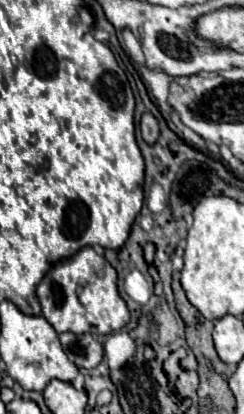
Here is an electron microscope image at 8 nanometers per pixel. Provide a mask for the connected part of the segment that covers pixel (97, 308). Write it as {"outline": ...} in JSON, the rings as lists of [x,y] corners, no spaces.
{"outline":[[[90,246],[82,248],[72,258],[56,262],[38,284],[36,294],[42,304],[42,316],[54,326],[58,334],[88,332],[88,334],[106,336],[106,334],[122,330],[130,320],[128,306],[118,294],[116,270],[108,264],[106,258],[96,254],[94,248]]]}

